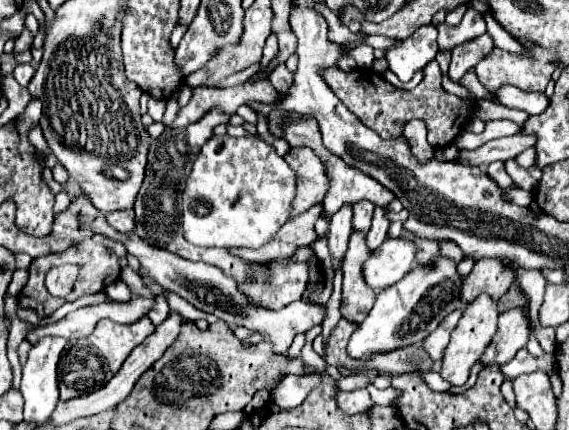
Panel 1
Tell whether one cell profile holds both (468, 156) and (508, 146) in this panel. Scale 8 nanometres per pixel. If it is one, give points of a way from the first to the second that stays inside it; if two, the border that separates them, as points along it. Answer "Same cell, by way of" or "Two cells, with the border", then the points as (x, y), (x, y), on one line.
Same cell, by way of (507, 152)

